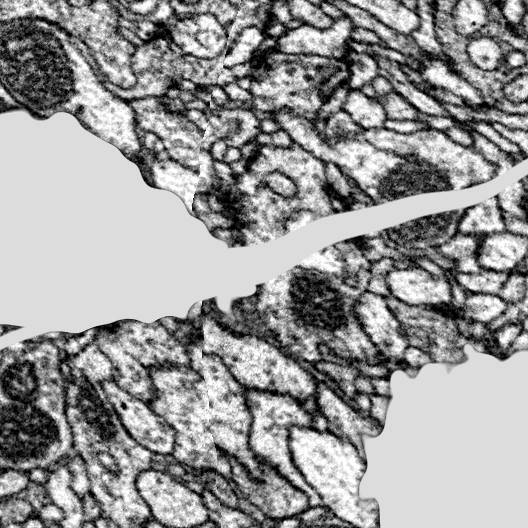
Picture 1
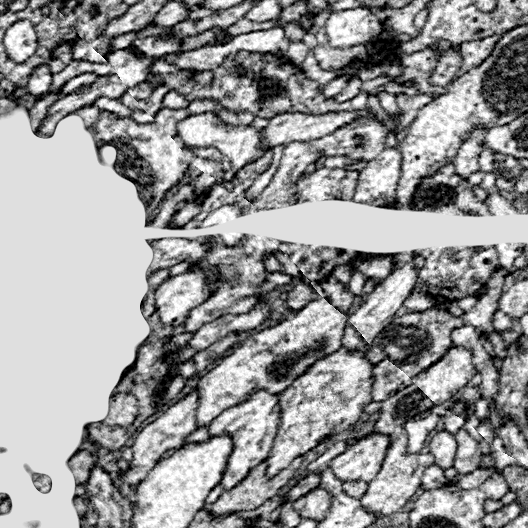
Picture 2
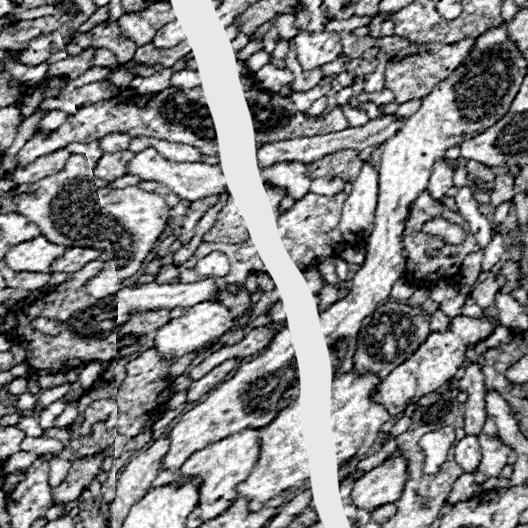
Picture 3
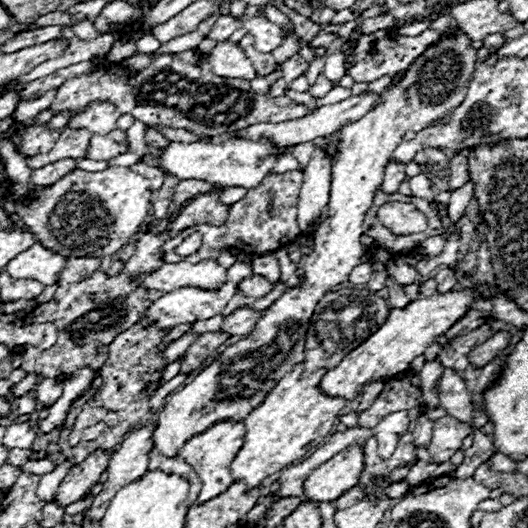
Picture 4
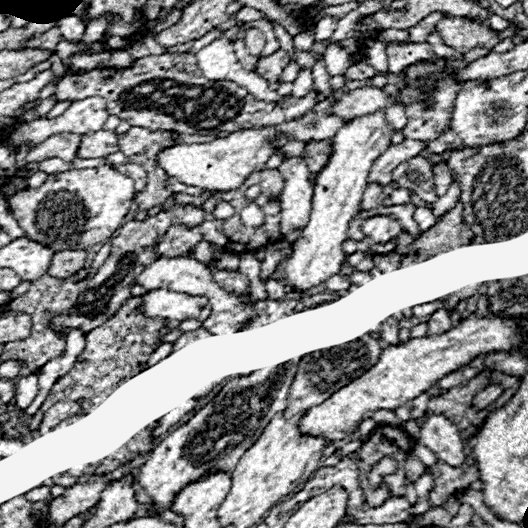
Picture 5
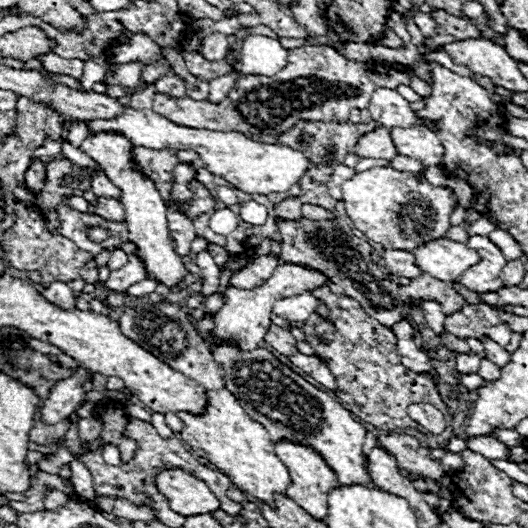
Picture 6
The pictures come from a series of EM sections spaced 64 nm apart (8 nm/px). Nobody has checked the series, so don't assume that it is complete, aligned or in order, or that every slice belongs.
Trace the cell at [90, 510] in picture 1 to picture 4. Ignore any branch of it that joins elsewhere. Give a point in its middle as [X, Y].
[421, 436]

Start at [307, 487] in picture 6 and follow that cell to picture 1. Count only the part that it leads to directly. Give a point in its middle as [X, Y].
[273, 417]

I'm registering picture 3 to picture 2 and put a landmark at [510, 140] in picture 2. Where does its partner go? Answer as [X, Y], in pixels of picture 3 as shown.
[484, 149]

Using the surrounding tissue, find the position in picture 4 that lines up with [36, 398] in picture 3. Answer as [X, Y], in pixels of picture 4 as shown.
[30, 407]

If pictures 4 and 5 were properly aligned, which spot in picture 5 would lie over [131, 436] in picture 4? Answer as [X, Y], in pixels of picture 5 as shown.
[123, 471]

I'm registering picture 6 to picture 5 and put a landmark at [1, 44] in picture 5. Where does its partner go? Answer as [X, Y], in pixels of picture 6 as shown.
[476, 33]

